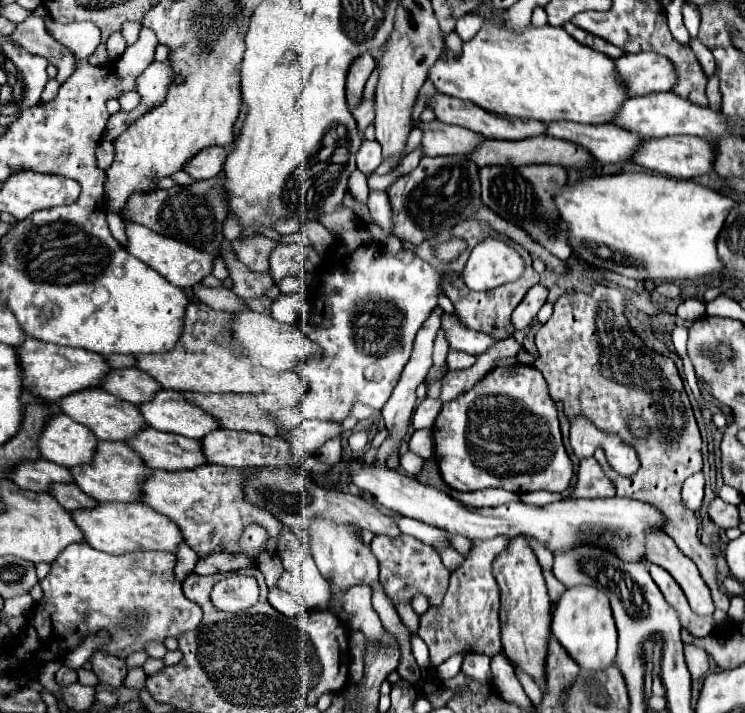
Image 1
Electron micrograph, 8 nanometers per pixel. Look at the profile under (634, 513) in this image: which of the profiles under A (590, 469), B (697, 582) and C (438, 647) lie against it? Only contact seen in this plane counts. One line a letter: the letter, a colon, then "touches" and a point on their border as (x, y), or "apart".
A: touches (590, 498)
B: touches (643, 540)
C: touches (492, 537)

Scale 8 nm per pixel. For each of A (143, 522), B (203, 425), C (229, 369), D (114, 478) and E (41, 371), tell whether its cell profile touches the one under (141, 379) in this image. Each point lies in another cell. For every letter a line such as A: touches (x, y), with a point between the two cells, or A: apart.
A: apart
B: touches (150, 398)
C: touches (150, 375)
D: apart
E: touches (102, 377)

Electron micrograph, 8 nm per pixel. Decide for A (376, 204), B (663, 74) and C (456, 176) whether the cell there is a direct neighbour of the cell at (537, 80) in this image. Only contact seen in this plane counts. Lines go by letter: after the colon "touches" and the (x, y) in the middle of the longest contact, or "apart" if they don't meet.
A: apart
B: touches (619, 78)
C: apart

